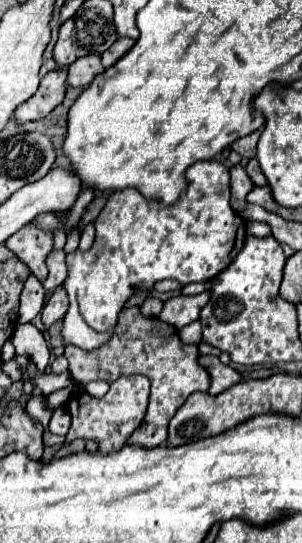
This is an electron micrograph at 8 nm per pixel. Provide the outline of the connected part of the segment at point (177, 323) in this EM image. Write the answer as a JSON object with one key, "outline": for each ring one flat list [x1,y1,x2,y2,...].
{"outline":[[209,290,203,294,197,294,197,296,183,296,181,294,181,296,169,298,163,302,163,310,161,310,159,318,163,322,169,322,175,328,183,328,189,322,199,318,199,312,209,302,209,298,211,298]]}

